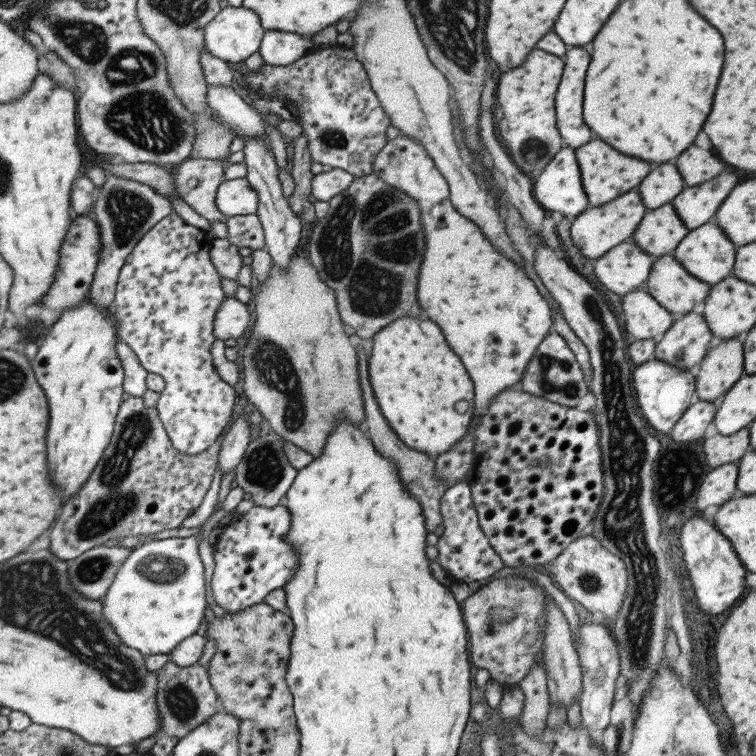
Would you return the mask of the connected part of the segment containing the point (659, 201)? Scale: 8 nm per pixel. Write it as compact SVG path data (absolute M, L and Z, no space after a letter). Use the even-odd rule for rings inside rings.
M661 164L638 184L637 193L646 210L669 203L683 190L684 182L673 164Z

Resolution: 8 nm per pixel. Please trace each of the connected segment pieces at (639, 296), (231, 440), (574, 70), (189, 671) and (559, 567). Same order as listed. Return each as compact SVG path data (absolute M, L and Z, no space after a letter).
M638 287L622 296L621 310L625 332L629 340L653 340L659 342L660 337L671 326L675 317L659 306L644 287Z
M241 414L241 417L238 415L228 428L229 431L224 434L216 458L216 464L222 475L236 467L251 441L249 438L250 423L247 419L245 414Z
M583 48L565 52L565 70L555 94L555 122L563 146L573 150L591 141L590 128L581 120L583 78L589 64L589 54Z
M167 661L156 672L156 679L155 704L158 710L158 730L161 734L175 736L178 739L183 738L216 713L215 692L209 682L206 668L203 668L199 663L177 666L173 661Z
M591 535L573 540L557 558L543 566L543 573L554 578L564 595L573 601L582 613L592 613L606 623L615 619L626 596L625 564L616 555L605 550Z

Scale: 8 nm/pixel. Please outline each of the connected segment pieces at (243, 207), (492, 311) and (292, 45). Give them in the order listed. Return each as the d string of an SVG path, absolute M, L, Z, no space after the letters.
M245 177L223 180L216 188L214 201L217 211L227 218L255 214L257 210L257 195Z
M399 134L395 139L386 142L375 156L372 173L387 186L400 190L417 203L425 238L425 252L417 278L417 302L423 308L423 312L427 312L427 318L431 318L437 326L441 326L441 332L449 342L449 348L459 356L474 386L474 412L466 433L448 452L434 458L436 477L445 481L447 488L463 480L470 480L469 474L474 461L474 430L478 418L486 411L486 406L496 394L517 387L533 351L549 333L550 310L522 267L506 256L501 256L501 253L481 234L477 225L473 225L473 222L455 211L448 197L446 180L439 174L421 145Z
M264 31L258 52L264 63L285 66L314 49L309 38L292 32Z

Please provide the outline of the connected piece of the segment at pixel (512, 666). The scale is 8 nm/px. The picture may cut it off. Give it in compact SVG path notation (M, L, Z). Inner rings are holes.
M504 572L504 576L502 574L494 576L488 584L478 588L459 604L468 636L471 662L477 668L485 668L489 672L490 679L498 682L497 684L518 683L535 663L542 664L544 661L542 660L544 655L542 654L542 629L545 628L545 615L542 608L546 596L541 588L533 586L529 579L510 577Z

